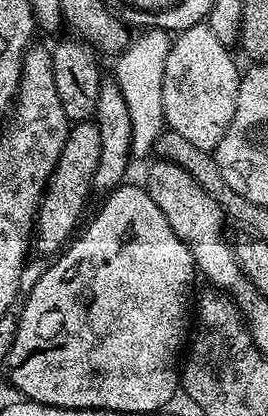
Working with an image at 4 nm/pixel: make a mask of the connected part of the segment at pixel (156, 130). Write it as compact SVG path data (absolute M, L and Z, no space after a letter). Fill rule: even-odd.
M147 29L138 34L114 60L113 78L125 97L129 122L133 125L131 154L136 160L149 156L165 129L165 101L161 101L161 85L165 85L165 57L169 57L172 36L166 31Z

